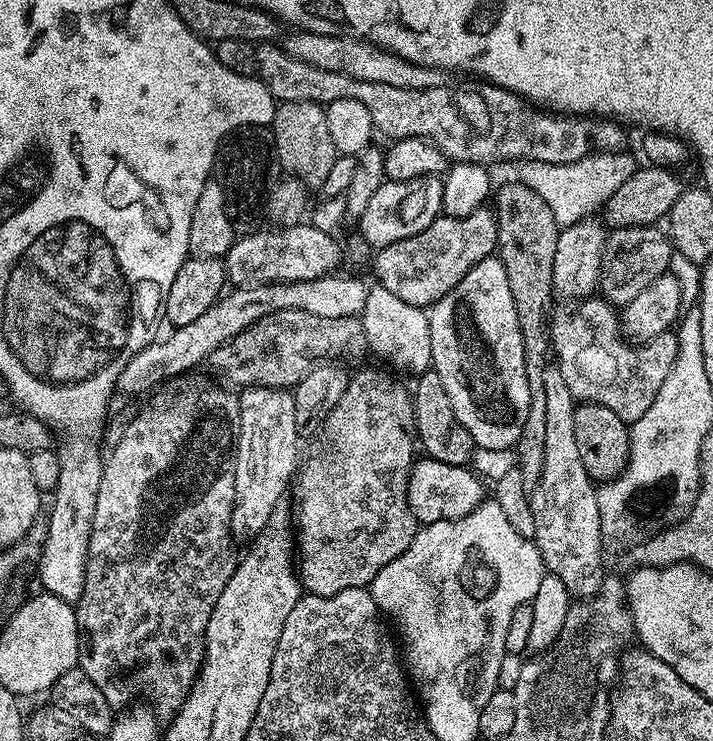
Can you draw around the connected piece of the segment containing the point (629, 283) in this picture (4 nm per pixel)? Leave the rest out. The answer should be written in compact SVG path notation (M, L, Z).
M647 224L629 228L613 228L604 242L604 257L598 292L613 306L623 306L634 302L650 282L669 271L674 249L670 237L663 227Z

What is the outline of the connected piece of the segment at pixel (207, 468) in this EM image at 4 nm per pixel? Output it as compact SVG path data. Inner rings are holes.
M188 380L181 388L176 388L173 392L164 392L168 390L160 390L151 397L152 401L145 406L144 412L140 412L128 425L124 428L124 433L116 440L116 445L112 448L112 453L107 453L104 460L104 473L102 474L102 482L98 486L98 506L94 506L94 522L90 530L90 546L88 547L88 557L86 558L86 570L84 571L84 589L80 594L80 599L75 605L77 616L77 626L80 629L80 659L78 667L84 671L91 680L94 681L94 686L98 686L98 690L102 690L102 694L106 694L106 702L110 702L113 709L120 710L125 707L135 696L145 696L149 700L151 711L157 717L171 718L179 712L184 705L184 700L190 694L190 690L196 681L196 675L200 672L200 663L204 661L204 631L206 630L206 622L210 622L210 614L214 610L214 602L218 602L218 594L222 594L222 586L226 586L226 582L230 578L230 574L236 569L238 563L237 553L232 553L232 543L234 537L232 535L232 507L236 504L234 498L234 428L228 425L228 407L233 407L234 400L223 392L225 389L219 383L208 380Z

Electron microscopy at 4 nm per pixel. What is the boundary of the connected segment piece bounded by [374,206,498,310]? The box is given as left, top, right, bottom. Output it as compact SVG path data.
M485 206L474 210L474 214L466 214L466 218L454 218L453 216L439 215L434 222L430 222L430 226L426 226L426 230L422 230L418 234L414 234L410 238L402 238L402 242L394 242L387 244L384 248L379 249L374 256L374 264L376 260L376 276L375 279L397 298L402 298L403 302L410 303L423 310L431 309L433 304L437 304L443 296L450 294L450 290L454 290L454 286L458 286L458 282L462 282L462 278L466 278L466 274L474 266L478 266L478 262L485 260L487 256L496 252L496 243L498 242L498 222L496 221L496 213L491 207Z

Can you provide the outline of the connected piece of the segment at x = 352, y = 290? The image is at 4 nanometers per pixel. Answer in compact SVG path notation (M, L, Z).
M329 274L317 280L288 283L253 284L237 287L229 296L221 295L215 304L190 325L172 328L165 340L153 339L152 343L138 350L138 354L134 354L134 358L130 358L126 366L122 366L122 374L118 374L116 392L124 396L140 396L143 392L151 393L167 385L164 384L167 380L207 361L213 350L222 346L222 342L234 338L234 334L246 330L254 322L278 310L306 310L306 314L318 314L318 318L359 317L366 306L369 285L356 276L340 275Z

